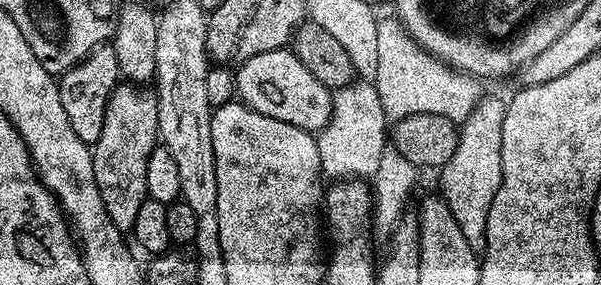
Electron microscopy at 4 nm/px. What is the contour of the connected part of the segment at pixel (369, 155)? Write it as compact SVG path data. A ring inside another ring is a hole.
M354 82L332 95L330 123L318 133L318 156L324 175L331 180L348 177L370 178L387 150L389 121L372 83Z

